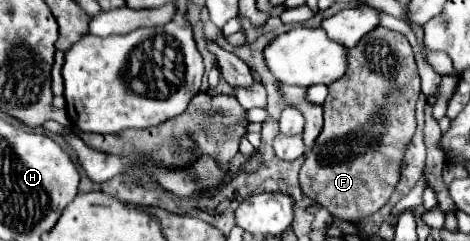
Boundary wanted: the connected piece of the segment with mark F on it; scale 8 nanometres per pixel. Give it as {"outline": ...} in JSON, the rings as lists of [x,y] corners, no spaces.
{"outline":[[[378,25],[364,35],[356,47],[348,49],[348,67],[344,77],[334,81],[324,101],[324,127],[300,169],[300,189],[306,197],[328,209],[334,217],[360,223],[382,209],[398,179],[404,153],[416,131],[416,101],[420,97],[420,75],[406,35]]]}

